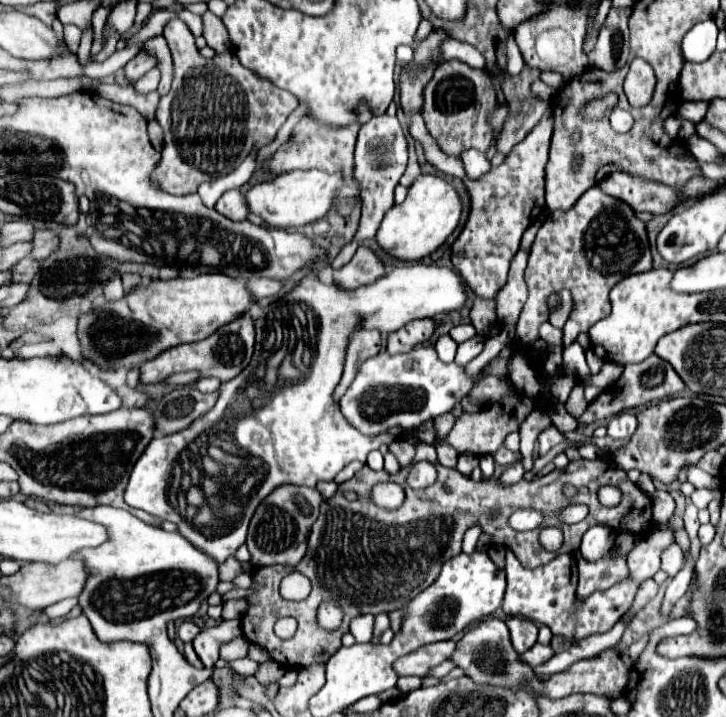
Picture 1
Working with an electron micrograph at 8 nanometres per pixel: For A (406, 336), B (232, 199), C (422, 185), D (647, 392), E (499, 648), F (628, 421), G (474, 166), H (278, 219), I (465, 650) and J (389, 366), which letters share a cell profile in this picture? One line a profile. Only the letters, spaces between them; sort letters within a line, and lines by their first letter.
A
B
C
D
E I
F
G
H
J

